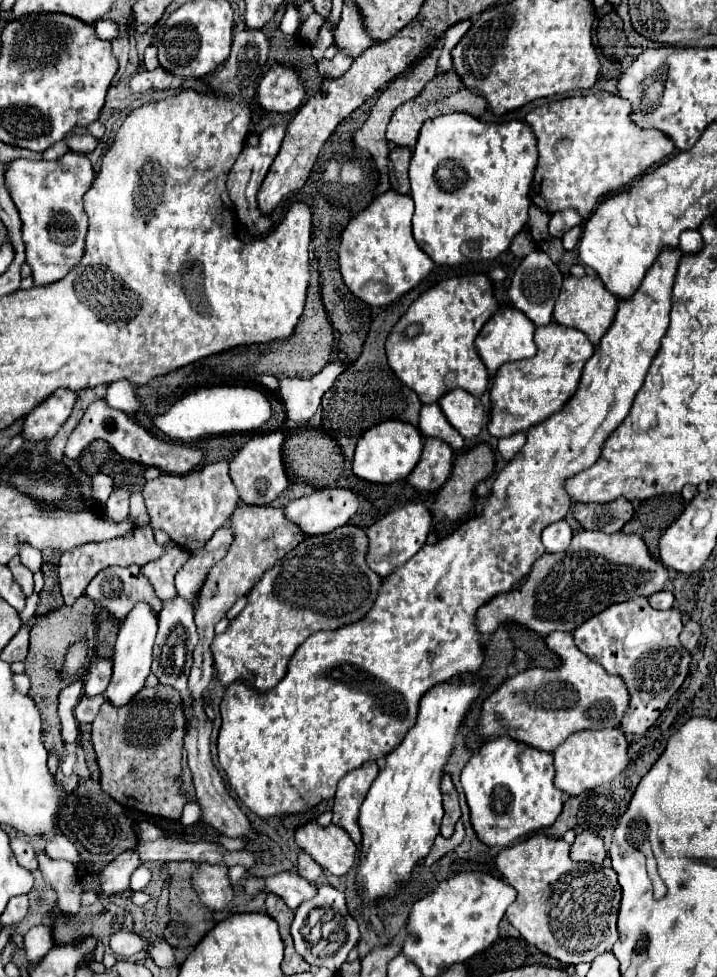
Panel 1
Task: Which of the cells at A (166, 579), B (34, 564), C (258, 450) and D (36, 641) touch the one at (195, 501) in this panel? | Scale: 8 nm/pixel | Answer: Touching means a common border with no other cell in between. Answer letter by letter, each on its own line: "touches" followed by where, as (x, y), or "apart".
A: touches (164, 532)
B: apart
C: touches (233, 482)
D: apart

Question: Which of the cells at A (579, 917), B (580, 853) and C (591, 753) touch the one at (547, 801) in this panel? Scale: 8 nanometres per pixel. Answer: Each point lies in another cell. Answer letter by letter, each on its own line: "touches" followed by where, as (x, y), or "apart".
A: touches (519, 839)
B: apart
C: touches (554, 776)

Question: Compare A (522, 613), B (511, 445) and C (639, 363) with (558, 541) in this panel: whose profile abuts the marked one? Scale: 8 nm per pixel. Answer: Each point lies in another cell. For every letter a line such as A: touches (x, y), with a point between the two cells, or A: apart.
A: touches (563, 550)
B: apart
C: touches (542, 531)

